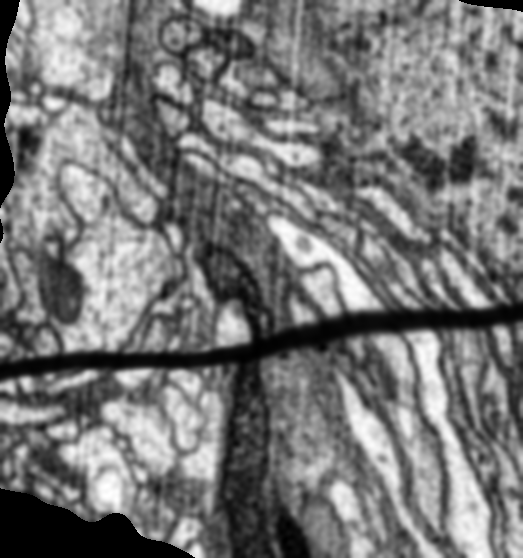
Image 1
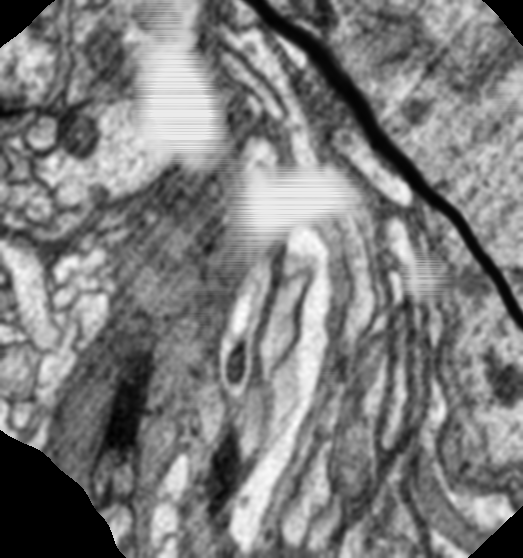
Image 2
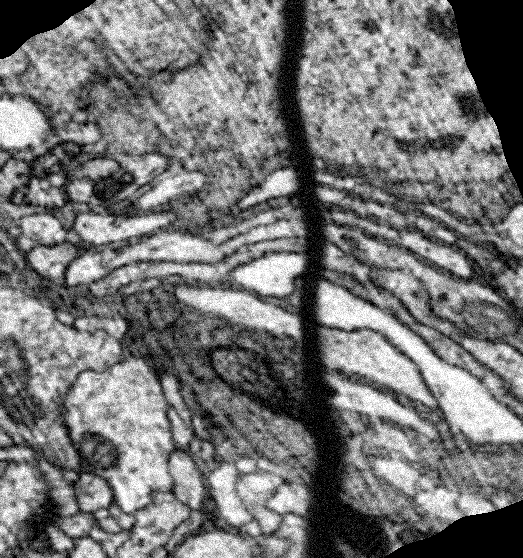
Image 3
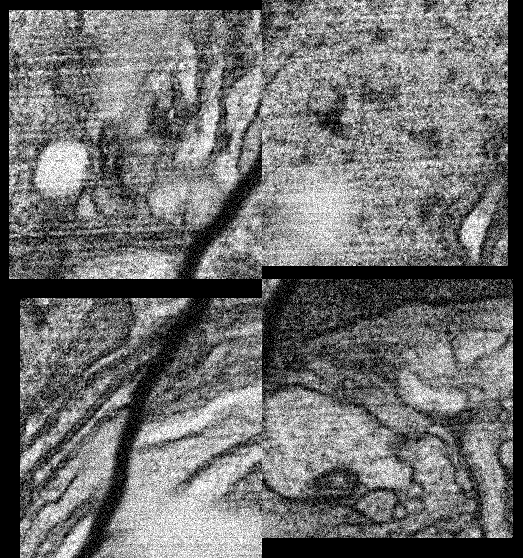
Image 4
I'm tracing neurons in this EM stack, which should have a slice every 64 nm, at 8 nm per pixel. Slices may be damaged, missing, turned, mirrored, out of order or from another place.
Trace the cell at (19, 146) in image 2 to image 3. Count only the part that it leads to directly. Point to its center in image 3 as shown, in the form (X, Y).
(77, 527)

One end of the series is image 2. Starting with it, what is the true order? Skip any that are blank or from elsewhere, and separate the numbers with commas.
2, 3, 4, 1

